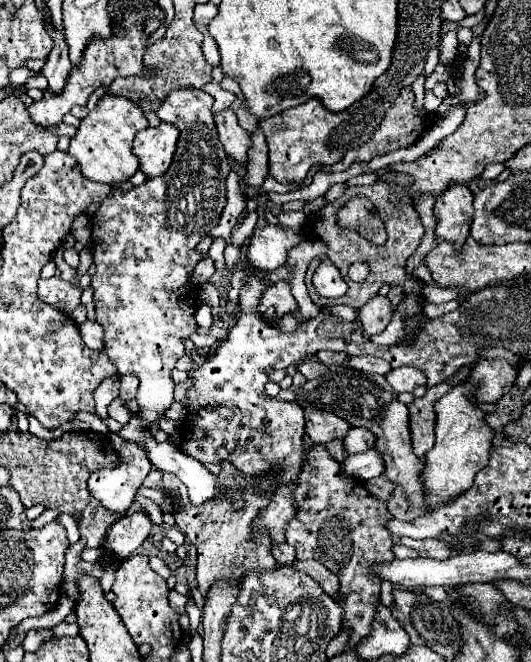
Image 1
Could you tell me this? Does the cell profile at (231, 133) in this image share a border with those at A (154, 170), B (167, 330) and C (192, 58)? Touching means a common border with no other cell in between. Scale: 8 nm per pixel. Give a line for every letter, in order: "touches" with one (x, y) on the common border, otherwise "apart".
A: apart
B: touches (220, 140)
C: apart

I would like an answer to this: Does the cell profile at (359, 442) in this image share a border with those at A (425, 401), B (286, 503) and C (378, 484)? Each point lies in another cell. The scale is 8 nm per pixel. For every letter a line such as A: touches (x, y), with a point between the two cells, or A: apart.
A: apart
B: apart
C: apart

